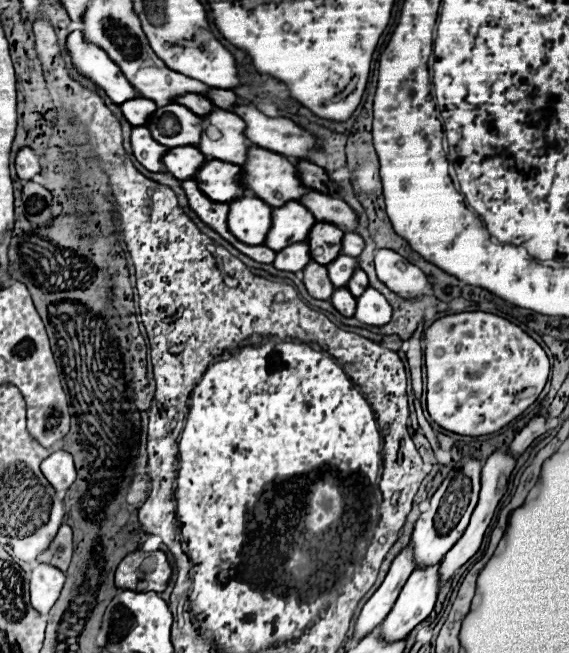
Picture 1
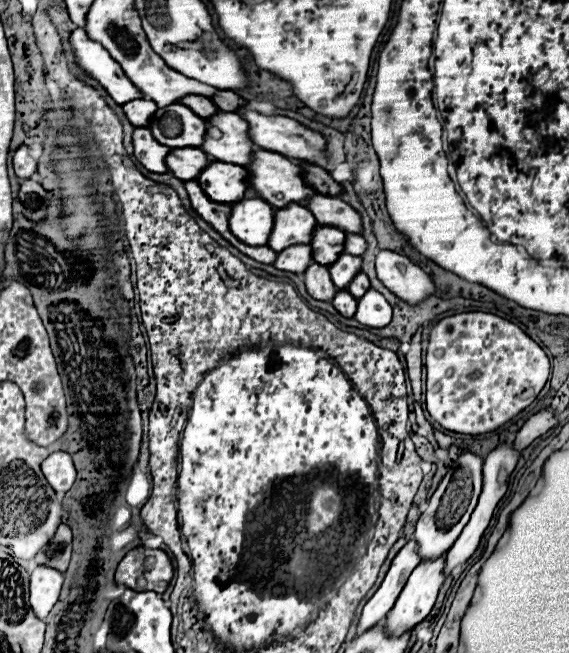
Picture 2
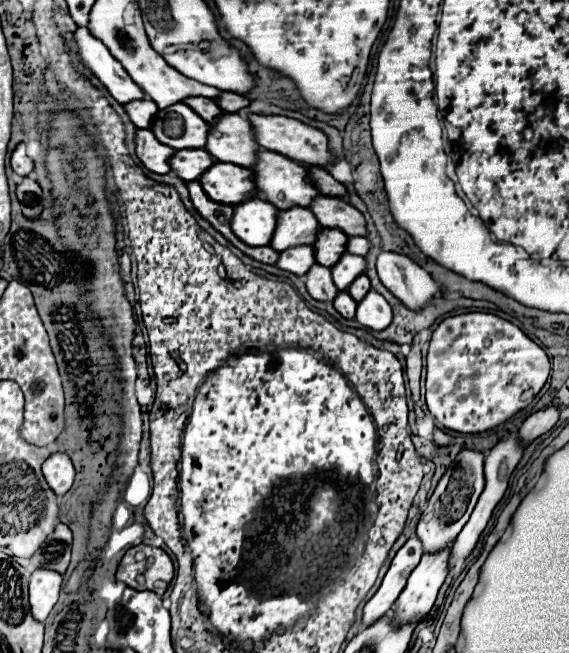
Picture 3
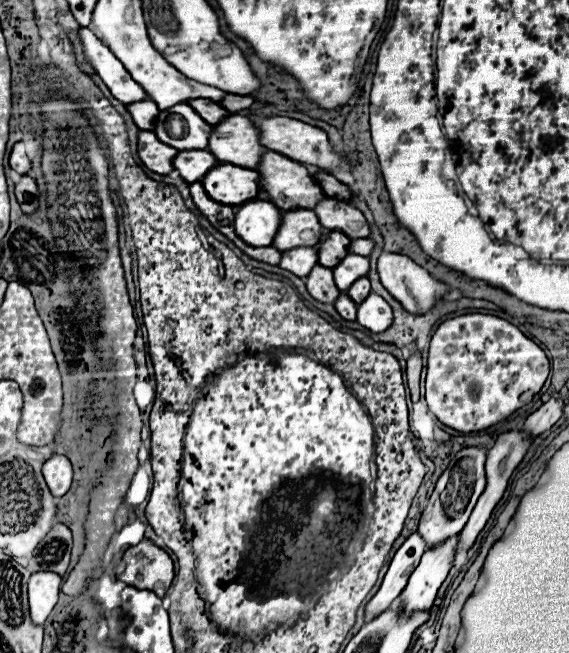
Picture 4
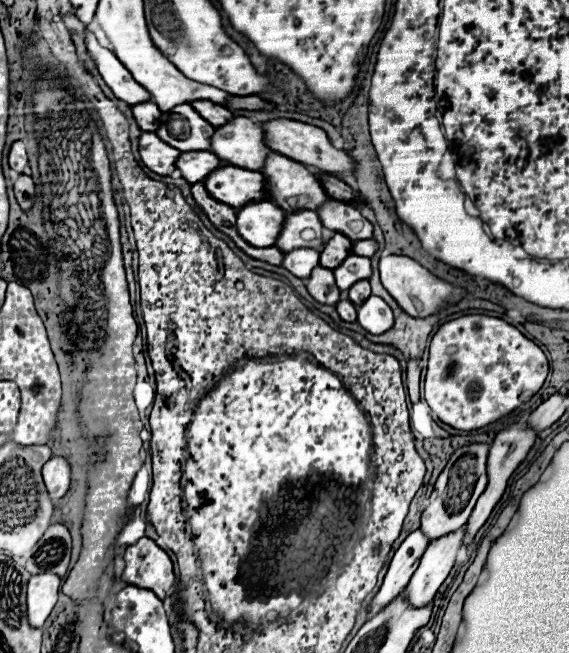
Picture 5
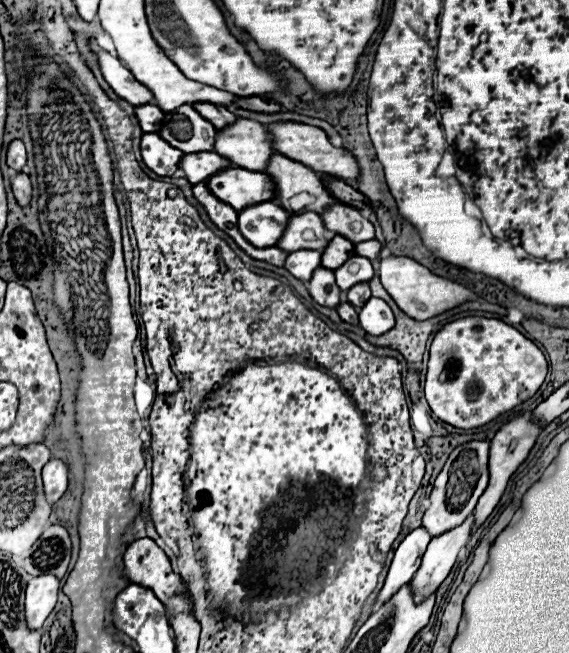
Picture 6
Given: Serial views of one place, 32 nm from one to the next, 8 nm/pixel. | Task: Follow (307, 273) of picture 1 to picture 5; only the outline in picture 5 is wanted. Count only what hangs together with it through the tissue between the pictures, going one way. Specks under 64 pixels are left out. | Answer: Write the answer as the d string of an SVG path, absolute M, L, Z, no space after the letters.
M316 266L310 274L310 278L306 280L306 286L308 286L308 292L314 300L318 300L320 304L330 304L334 306L336 300L340 298L340 290L336 288L334 284L334 276L332 276L332 270L328 268L322 268L322 266Z

